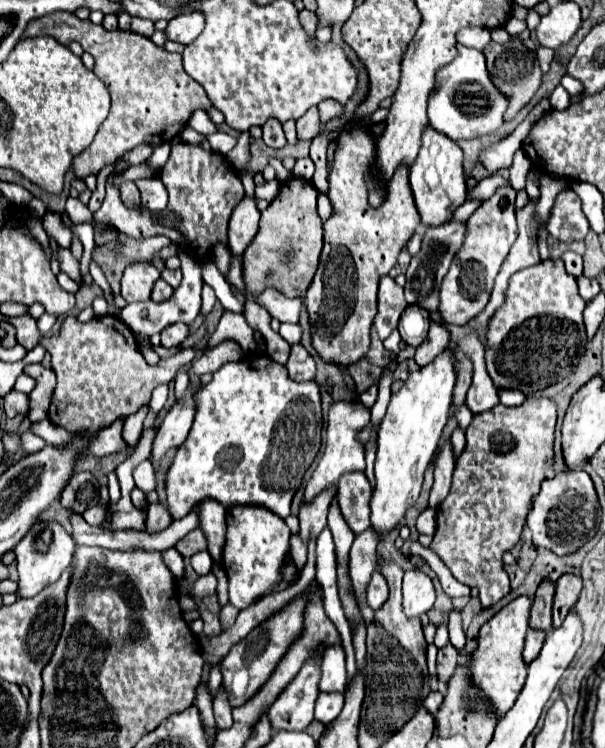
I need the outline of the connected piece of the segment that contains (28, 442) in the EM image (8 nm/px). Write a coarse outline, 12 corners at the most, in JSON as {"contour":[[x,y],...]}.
{"contour":[[22,434],[22,448],[26,452],[38,452],[46,442],[32,434]]}

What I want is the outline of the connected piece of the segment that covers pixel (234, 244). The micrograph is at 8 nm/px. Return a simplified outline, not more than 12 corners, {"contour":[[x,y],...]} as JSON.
{"contour":[[254,198],[234,208],[228,248],[242,256],[258,232],[260,212]]}

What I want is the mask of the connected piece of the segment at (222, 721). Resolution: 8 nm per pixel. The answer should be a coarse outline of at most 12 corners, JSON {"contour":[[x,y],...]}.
{"contour":[[223,686],[214,698],[214,716],[220,730],[232,726],[232,706]]}

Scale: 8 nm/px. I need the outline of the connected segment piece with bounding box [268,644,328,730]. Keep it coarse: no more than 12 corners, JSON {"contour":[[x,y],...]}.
{"contour":[[326,644],[268,708],[274,730],[306,730],[320,694]]}

